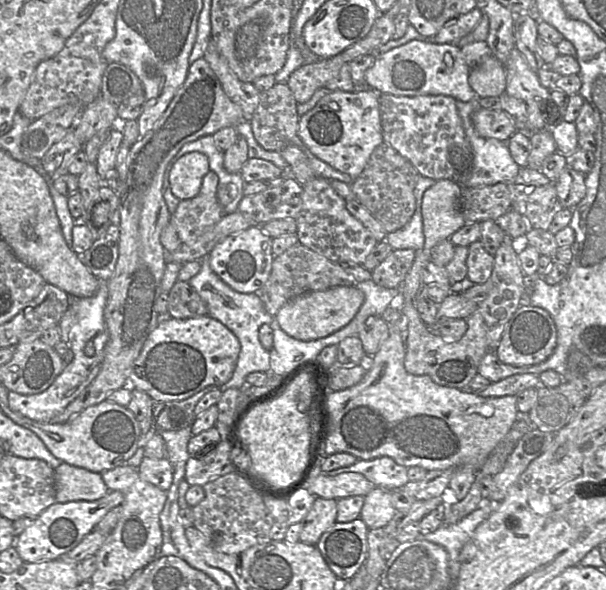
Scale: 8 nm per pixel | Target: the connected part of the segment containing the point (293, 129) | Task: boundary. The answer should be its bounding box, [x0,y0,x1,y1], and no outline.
[251,83,300,152]

